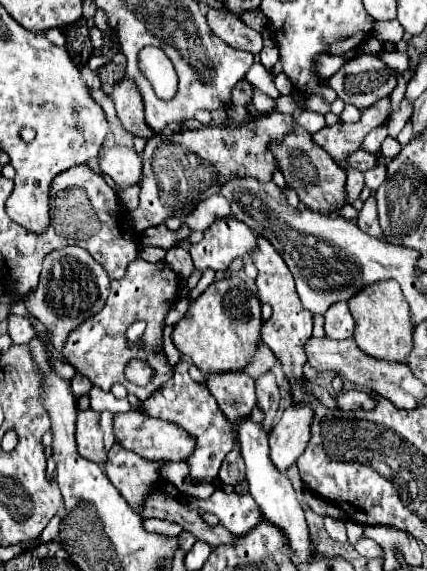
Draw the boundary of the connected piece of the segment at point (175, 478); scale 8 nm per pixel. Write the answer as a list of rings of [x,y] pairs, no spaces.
[[[180,461],[180,463],[168,463],[166,469],[162,469],[162,471],[164,471],[166,479],[170,479],[174,485],[182,487],[182,483],[184,483],[184,461]]]

